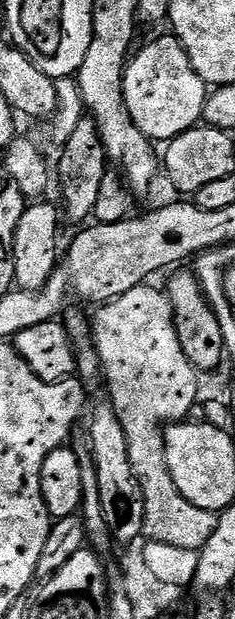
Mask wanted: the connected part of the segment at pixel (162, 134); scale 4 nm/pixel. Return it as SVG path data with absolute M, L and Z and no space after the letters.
M173 34L159 36L151 40L143 49L136 51L130 57L127 69L123 75L123 93L125 94L125 106L127 113L133 118L137 130L145 134L152 142L169 142L185 130L196 127L203 120L203 111L207 105L209 85L193 70L189 62L189 54L183 48L183 43Z

